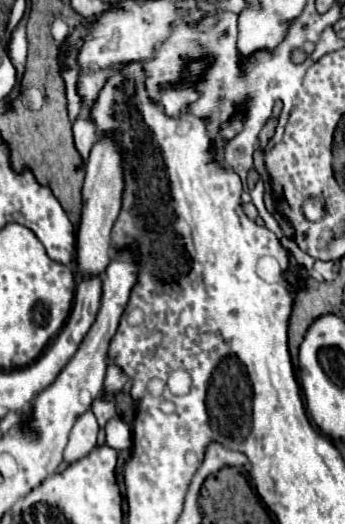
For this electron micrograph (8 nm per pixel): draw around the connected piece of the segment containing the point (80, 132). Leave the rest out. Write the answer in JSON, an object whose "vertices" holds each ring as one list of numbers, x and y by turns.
{"vertices":[[88,114,74,120,74,142,76,142,78,152,86,160,88,154,90,154,90,148,96,142,96,126,94,126,94,120]]}

